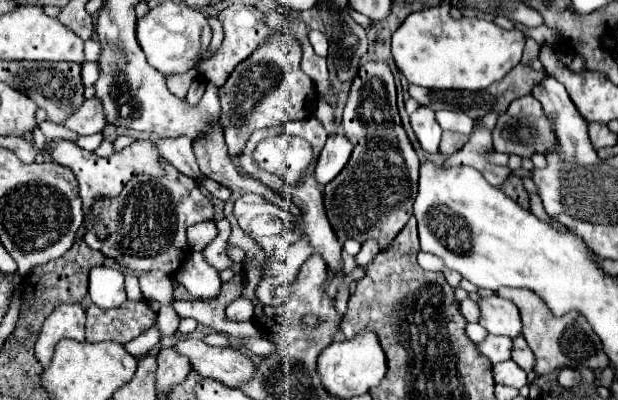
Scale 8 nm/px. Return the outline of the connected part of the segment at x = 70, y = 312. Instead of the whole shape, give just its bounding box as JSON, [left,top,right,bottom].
[35,304,85,368]

